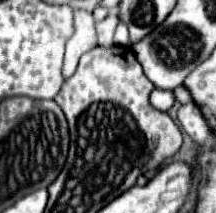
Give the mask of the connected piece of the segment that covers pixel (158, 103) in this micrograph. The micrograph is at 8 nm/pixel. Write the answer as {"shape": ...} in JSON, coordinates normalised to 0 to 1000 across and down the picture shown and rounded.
{"shape":[[[718,413],[690,460],[699,460],[699,498],[718,498],[718,507],[736,507],[755,526],[782,516],[801,498],[801,479],[810,479],[810,451],[801,451],[792,423],[736,423],[736,413]]]}

